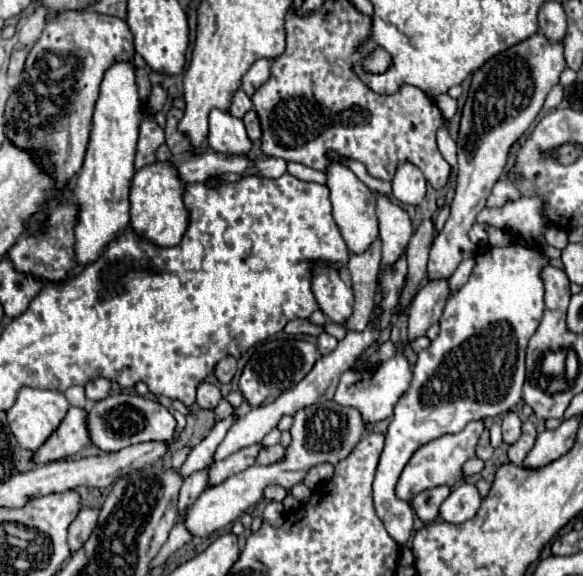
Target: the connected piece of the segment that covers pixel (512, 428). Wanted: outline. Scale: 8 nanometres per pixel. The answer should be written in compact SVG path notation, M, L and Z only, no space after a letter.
M506 413L504 415L504 421L502 421L502 437L504 437L504 443L508 445L514 445L514 441L518 441L518 437L522 435L520 431L522 427L522 421L518 419L516 413Z

